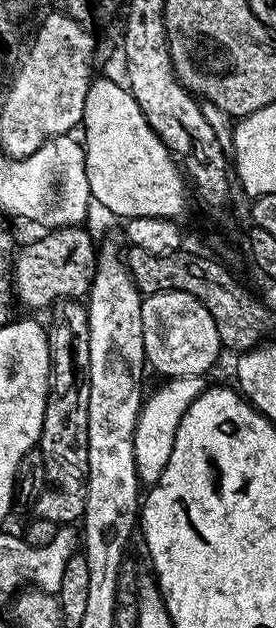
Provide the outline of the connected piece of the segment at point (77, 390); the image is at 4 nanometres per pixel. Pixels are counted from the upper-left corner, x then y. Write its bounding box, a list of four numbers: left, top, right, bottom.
[33,302,89,525]

